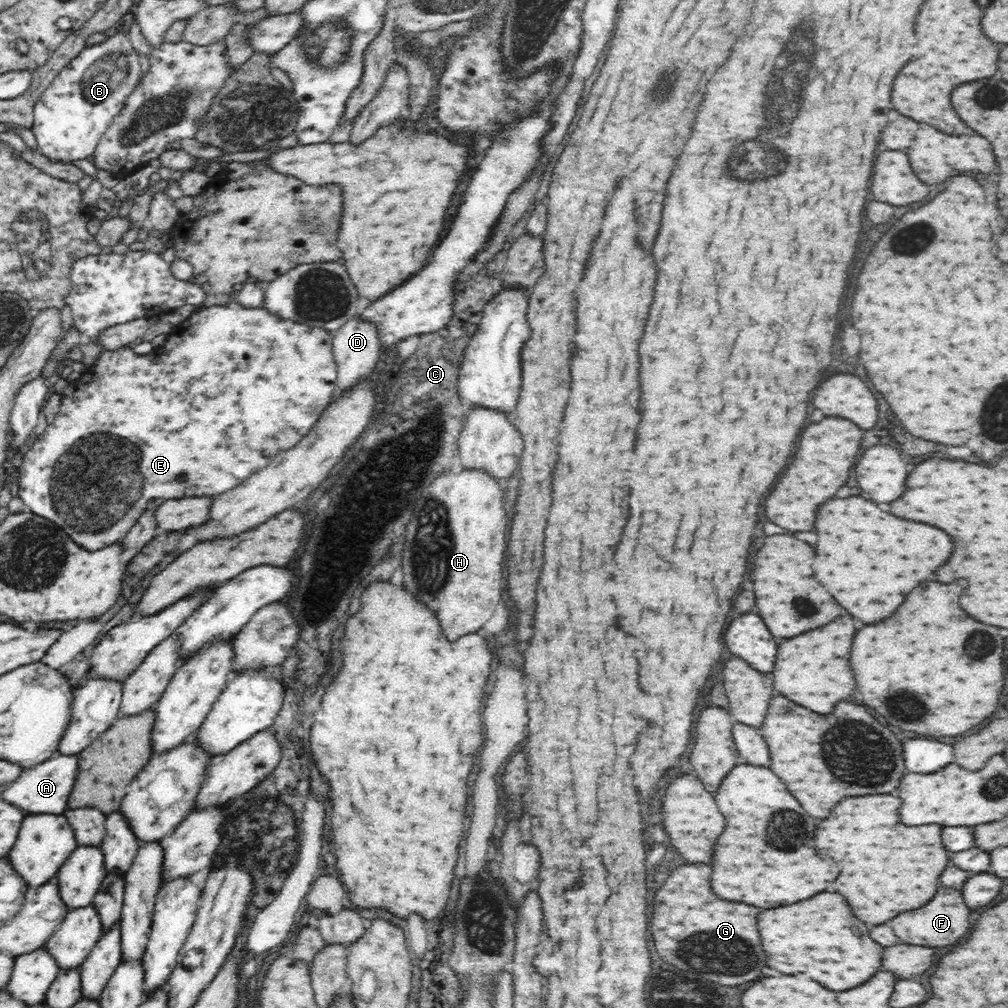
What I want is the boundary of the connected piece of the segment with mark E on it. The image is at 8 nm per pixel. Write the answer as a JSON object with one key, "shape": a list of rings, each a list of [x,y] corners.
{"shape":[[[231,300],[222,306],[197,308],[188,319],[174,327],[162,346],[154,348],[151,353],[137,354],[132,345],[113,351],[104,349],[95,364],[83,372],[80,379],[68,382],[61,395],[60,412],[24,454],[22,466],[19,468],[17,495],[34,514],[56,522],[78,546],[94,552],[121,541],[138,517],[148,509],[152,498],[170,500],[184,496],[216,496],[232,490],[236,484],[242,484],[249,476],[268,466],[280,451],[296,446],[296,443],[312,430],[322,411],[330,404],[337,379],[337,364],[332,346],[333,333],[276,317],[276,314],[272,314],[263,306],[244,308],[236,300]]]}

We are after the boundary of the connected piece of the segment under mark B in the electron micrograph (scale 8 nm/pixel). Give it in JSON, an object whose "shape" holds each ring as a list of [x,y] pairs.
{"shape":[[[121,30],[100,44],[82,49],[78,56],[62,68],[62,72],[44,90],[34,105],[34,122],[29,129],[34,133],[40,153],[51,161],[63,161],[64,163],[93,156],[102,134],[106,132],[113,118],[122,110],[127,96],[140,80],[142,68],[136,52],[129,40],[128,33]]]}

